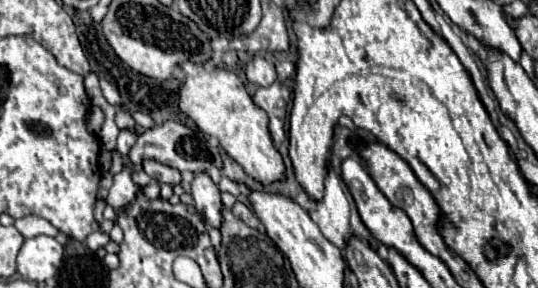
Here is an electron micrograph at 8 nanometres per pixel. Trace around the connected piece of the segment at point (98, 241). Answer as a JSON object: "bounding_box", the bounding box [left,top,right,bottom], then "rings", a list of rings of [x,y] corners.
{"bounding_box":[86,231,110,251],"rings":[[[94,231],[94,233],[92,233],[88,239],[86,239],[86,245],[88,245],[92,251],[96,251],[96,249],[104,247],[108,241],[110,241],[110,235],[108,235],[108,233],[102,233],[102,231]]]}

